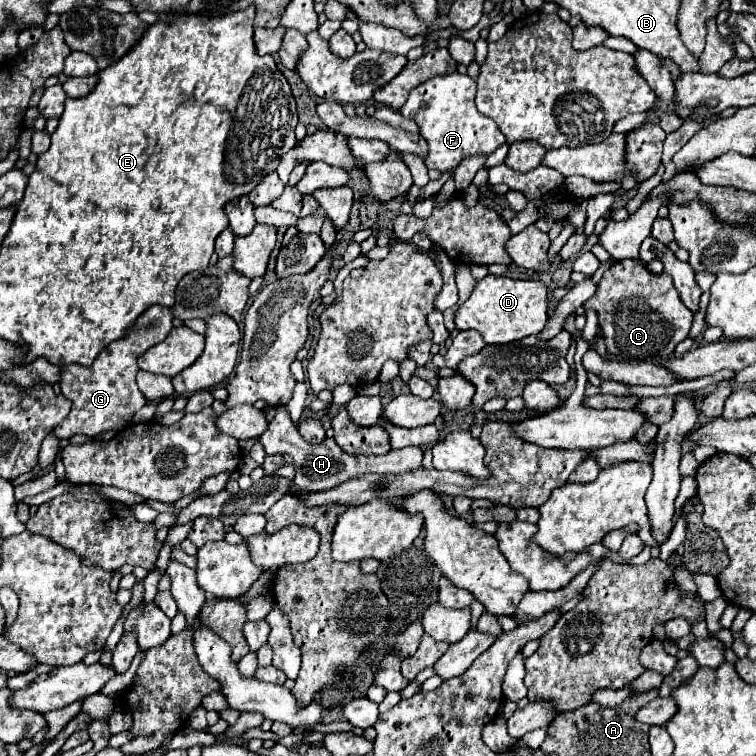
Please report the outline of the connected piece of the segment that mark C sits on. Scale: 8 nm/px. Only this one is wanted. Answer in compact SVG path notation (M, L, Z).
M632 259L616 261L616 265L604 273L596 295L586 303L586 307L596 309L606 349L612 357L620 355L628 361L652 361L660 365L660 361L668 359L676 345L690 333L692 313L680 301L672 277L668 277L668 273L654 275L642 263Z

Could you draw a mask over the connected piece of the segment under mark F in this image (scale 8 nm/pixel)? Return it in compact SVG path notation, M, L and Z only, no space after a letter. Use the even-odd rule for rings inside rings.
M458 71L430 77L410 91L408 101L398 113L406 119L412 119L418 125L420 135L426 139L428 155L424 161L428 169L438 169L442 173L454 171L464 159L472 155L490 155L506 143L496 123L478 113L474 107L474 97L476 81Z

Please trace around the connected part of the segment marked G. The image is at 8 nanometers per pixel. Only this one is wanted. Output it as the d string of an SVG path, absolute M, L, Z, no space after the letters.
M154 305L152 309L142 313L140 321L136 321L136 331L128 331L128 337L122 337L120 341L110 343L96 357L92 367L64 365L60 387L62 387L62 395L72 401L72 409L68 417L52 429L52 435L56 435L58 439L70 439L72 435L78 435L78 433L86 437L94 437L110 429L120 431L126 425L126 419L146 405L146 399L136 385L136 373L138 373L136 359L152 345L166 339L166 335L174 327L172 321L174 321L172 309Z

